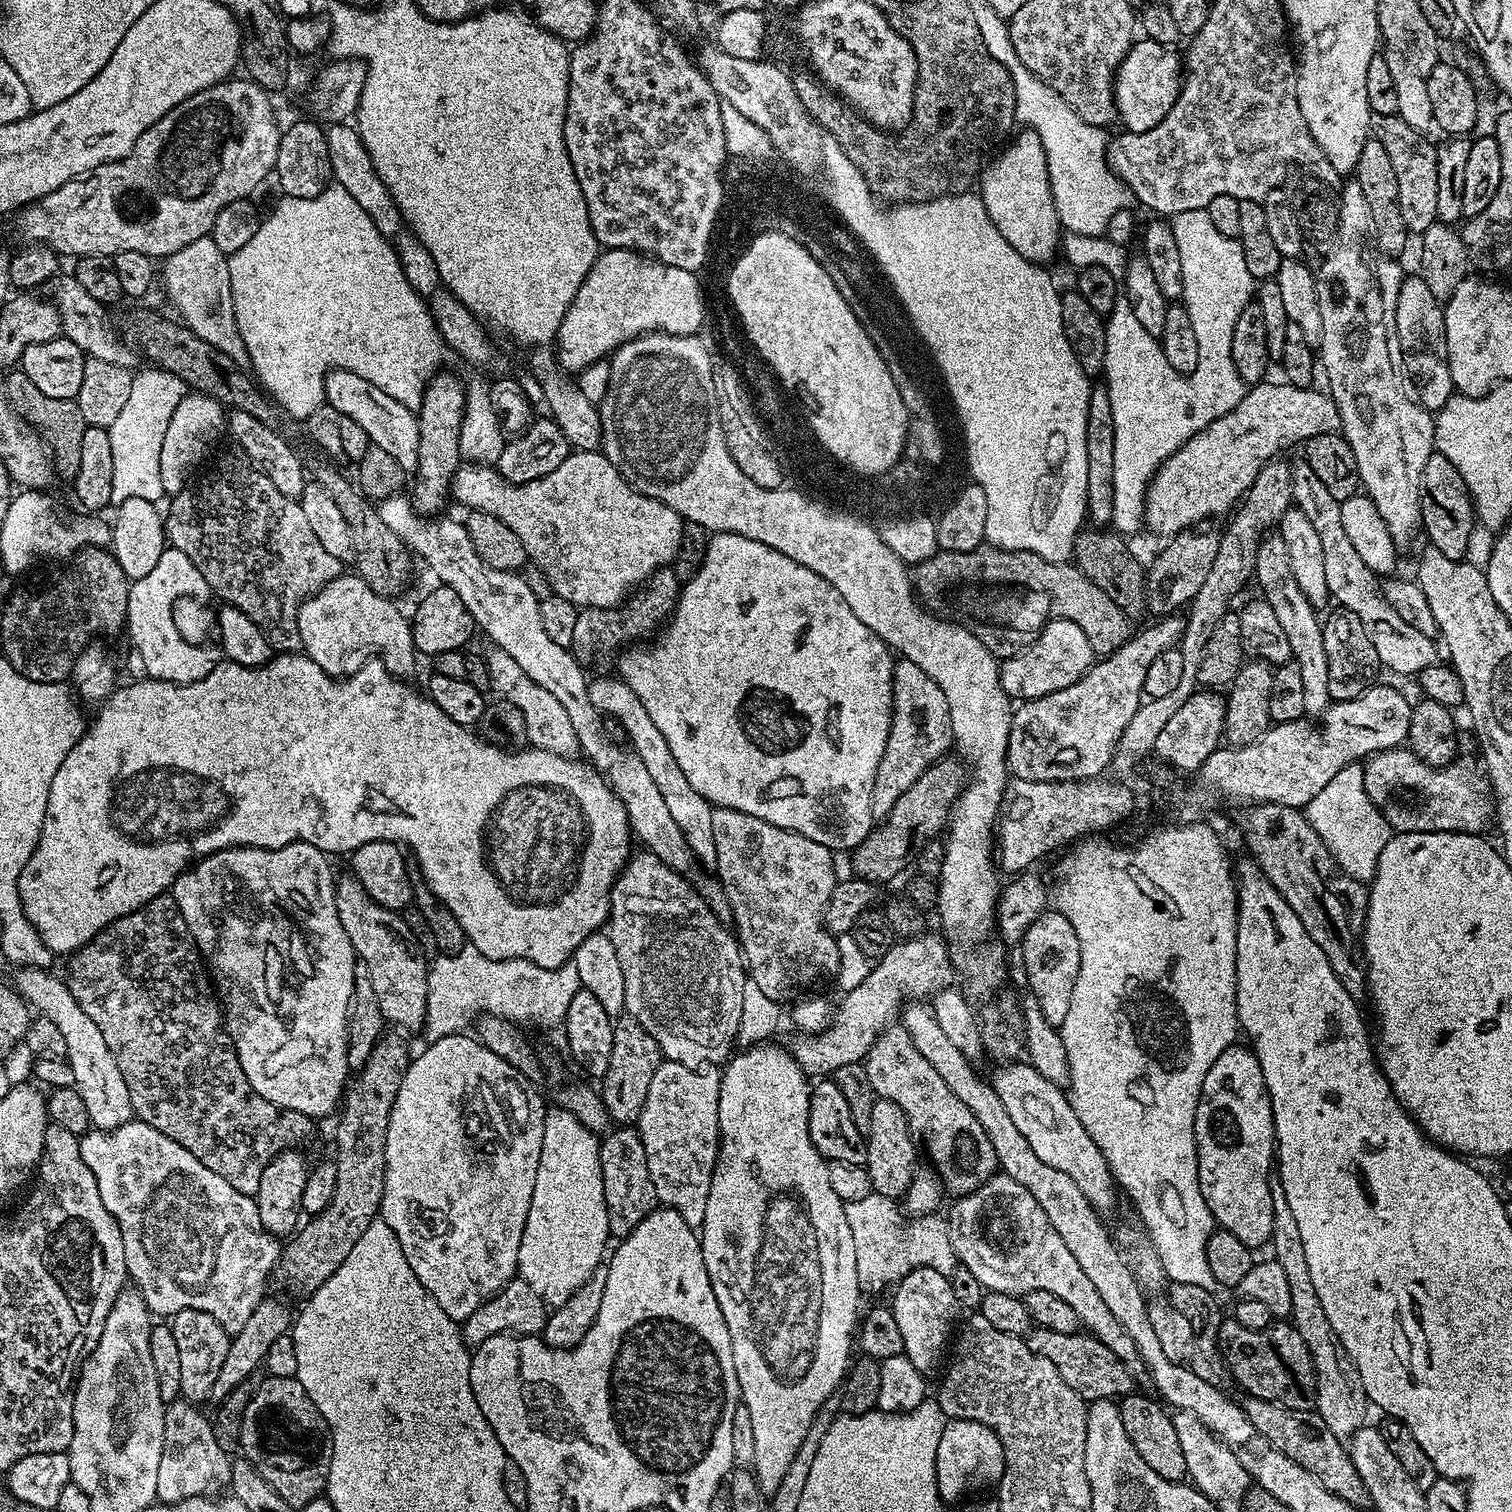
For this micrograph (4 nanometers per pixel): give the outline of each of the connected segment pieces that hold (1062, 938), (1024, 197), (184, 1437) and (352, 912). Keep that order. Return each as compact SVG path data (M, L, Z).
M1055 910L1045 911L1035 922L1028 927L1024 939L1018 945L1020 956L1024 959L1024 976L1028 979L1030 995L1038 998L1038 1006L1046 1018L1046 1022L1059 1025L1066 1022L1066 1014L1070 1011L1070 998L1074 995L1074 982L1078 982L1078 970L1080 969L1080 943L1078 934L1074 934L1074 926L1066 922L1061 912Z
M1031 130L1021 133L1000 157L997 155L983 169L978 180L978 195L998 234L1002 234L1002 238L1006 238L1006 242L1010 242L1010 246L1022 254L1022 258L1044 266L1049 263L1047 260L1058 256L1062 229L1058 210L1054 206L1054 194L1050 190L1042 142Z
M177 1398L165 1407L164 1410L164 1441L162 1442L162 1459L158 1466L158 1490L156 1498L162 1504L181 1504L183 1500L189 1500L195 1496L215 1493L215 1488L224 1488L230 1478L232 1460L230 1456L222 1452L217 1445L212 1429L212 1420L204 1417L199 1412L195 1403L183 1398Z
M351 874L335 881L336 909L338 922L342 922L342 930L350 938L359 963L370 978L370 986L374 986L374 998L378 998L378 1006L382 1010L385 1021L389 1025L397 1024L400 1028L409 1028L419 1033L426 1018L426 1002L428 1001L429 961L411 944L404 940L408 932L408 924L399 911L383 908L366 890L358 878Z

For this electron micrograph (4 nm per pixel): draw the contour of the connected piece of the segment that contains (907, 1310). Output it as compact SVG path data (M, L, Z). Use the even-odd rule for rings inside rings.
M936 1266L915 1268L895 1285L896 1297L890 1301L894 1319L898 1321L902 1334L903 1355L908 1356L910 1362L914 1362L914 1366L918 1366L918 1370L925 1374L931 1374L936 1367L937 1369L941 1367L954 1336L952 1323L956 1320L956 1312L958 1313L949 1277L945 1274L943 1276L940 1270Z

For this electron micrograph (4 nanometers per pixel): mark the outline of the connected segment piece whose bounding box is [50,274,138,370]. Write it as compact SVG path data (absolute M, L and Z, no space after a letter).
M72 274L61 275L59 279L51 285L51 299L56 305L60 315L60 330L63 336L82 350L85 357L102 362L114 362L118 366L132 370L137 367L138 356L135 351L112 329L112 324L108 321L109 309L105 305L99 304L89 293L76 281Z

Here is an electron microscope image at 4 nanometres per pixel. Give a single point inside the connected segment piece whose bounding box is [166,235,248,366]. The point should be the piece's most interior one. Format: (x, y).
(200, 275)

